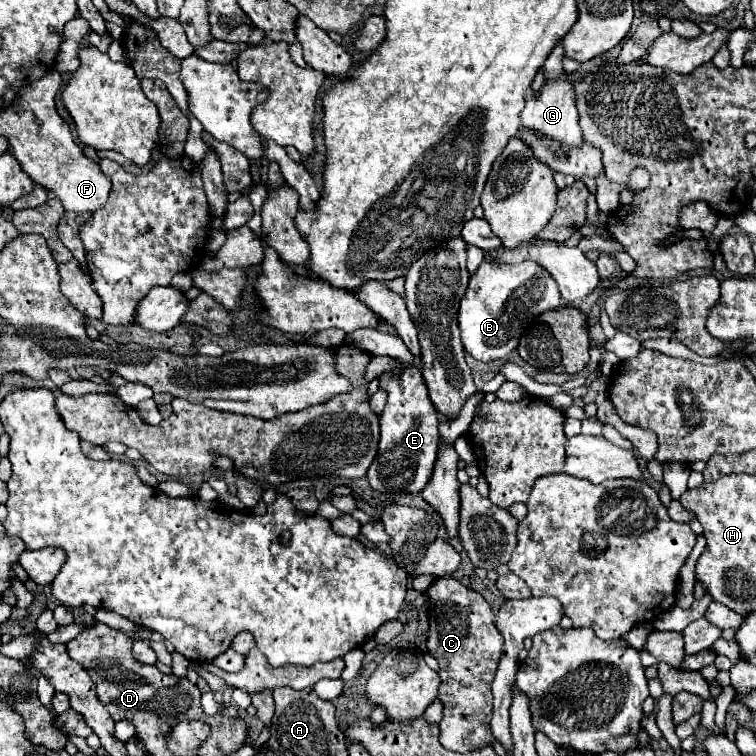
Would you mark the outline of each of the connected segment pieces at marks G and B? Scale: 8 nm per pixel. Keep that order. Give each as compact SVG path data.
M560 76L558 80L548 82L542 88L542 94L538 98L530 98L526 102L526 108L520 114L522 118L522 126L530 132L536 132L548 140L558 140L560 144L568 144L568 146L582 146L584 138L582 138L582 130L578 124L578 110L574 106L574 90L572 90L572 82L566 80L566 76Z
M524 260L520 264L494 264L484 262L470 276L468 290L460 300L460 336L464 350L480 362L506 360L506 356L518 346L522 328L532 322L532 316L538 316L546 310L564 306L556 280L546 274L546 270L534 262Z

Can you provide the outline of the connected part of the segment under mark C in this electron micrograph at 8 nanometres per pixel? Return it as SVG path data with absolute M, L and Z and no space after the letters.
M438 578L428 588L430 604L430 630L428 630L428 650L440 662L440 688L438 698L444 704L444 718L440 722L440 744L454 752L468 752L472 748L482 748L494 742L488 730L488 718L492 718L492 680L502 654L502 634L494 624L494 614L488 602L472 588L466 588L454 578Z

